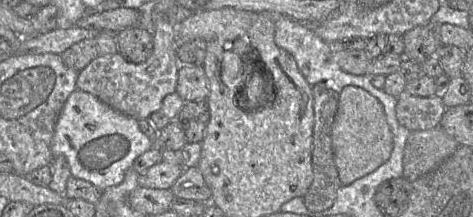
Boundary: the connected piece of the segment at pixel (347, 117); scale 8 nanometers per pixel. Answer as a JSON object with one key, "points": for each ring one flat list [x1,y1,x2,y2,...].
{"points":[[355,86,339,89,331,140,341,185,349,185,375,171,390,158,393,150,393,136,382,104,367,91]]}

